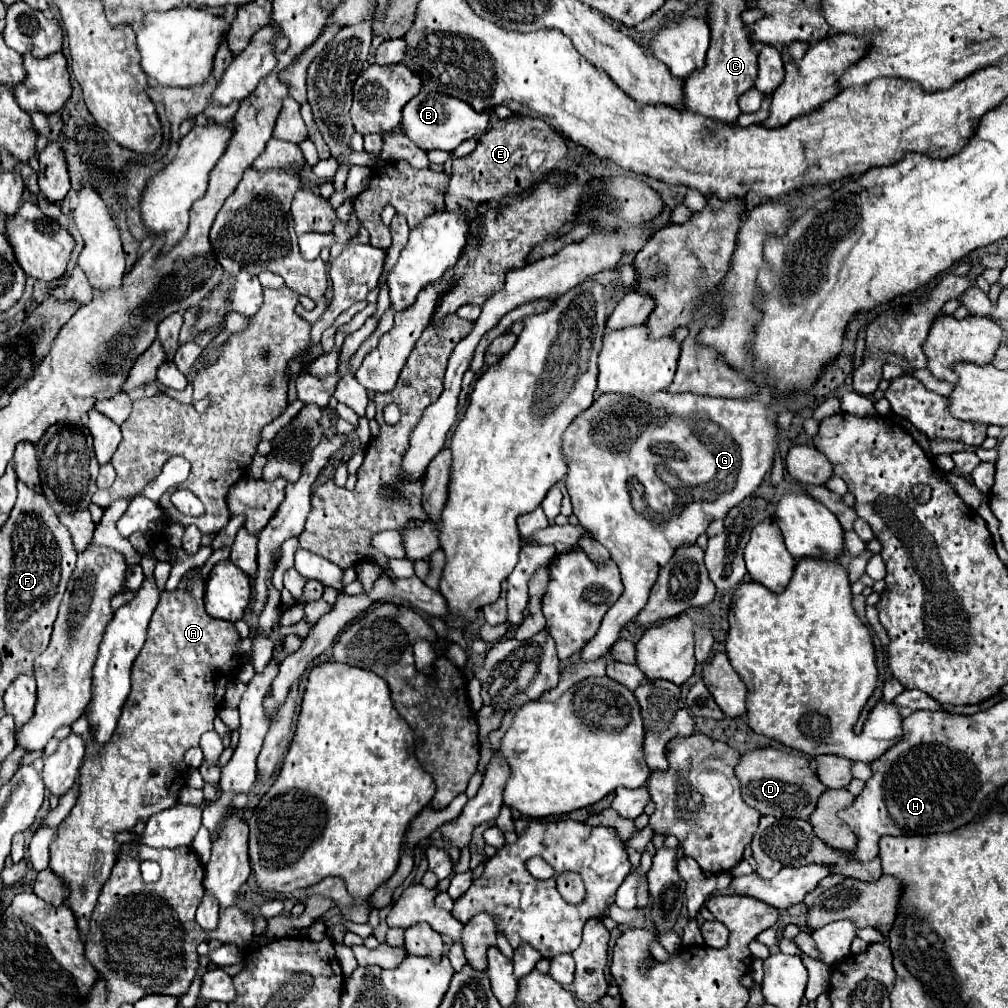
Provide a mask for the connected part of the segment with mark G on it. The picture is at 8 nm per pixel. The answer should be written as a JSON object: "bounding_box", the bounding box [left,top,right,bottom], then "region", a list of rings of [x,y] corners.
{"bounding_box":[563,392,779,662],"region":[[[657,392],[653,396],[629,396],[629,394],[601,394],[591,408],[587,408],[583,414],[579,414],[571,426],[567,428],[567,432],[563,434],[563,450],[569,462],[569,472],[565,476],[565,484],[567,484],[567,494],[571,496],[571,504],[573,504],[573,514],[579,518],[579,524],[583,528],[587,528],[595,540],[599,540],[613,556],[613,562],[619,566],[621,572],[621,582],[625,586],[621,598],[607,610],[599,632],[585,644],[585,648],[581,650],[581,660],[583,662],[595,662],[601,656],[605,656],[611,646],[619,640],[619,634],[623,630],[623,626],[635,618],[641,608],[647,604],[649,592],[657,580],[659,570],[669,562],[669,558],[673,556],[675,548],[679,548],[679,544],[693,544],[709,526],[711,520],[717,518],[725,518],[727,512],[737,506],[745,496],[753,494],[757,490],[757,486],[763,482],[765,474],[773,468],[773,458],[779,450],[779,426],[775,422],[775,418],[767,416],[767,406],[759,400],[733,400],[733,398],[711,398],[711,396],[699,396],[699,394],[667,394],[667,392]]]}

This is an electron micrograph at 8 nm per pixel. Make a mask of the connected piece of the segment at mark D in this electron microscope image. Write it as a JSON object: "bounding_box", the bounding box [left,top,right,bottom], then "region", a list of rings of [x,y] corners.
{"bounding_box":[735,748,827,820],"region":[[[761,748],[745,752],[735,768],[735,774],[741,780],[743,800],[749,806],[757,808],[761,814],[771,814],[777,818],[809,820],[819,800],[819,794],[827,792],[823,784],[819,784],[819,778],[815,776],[809,758],[779,748]]]}

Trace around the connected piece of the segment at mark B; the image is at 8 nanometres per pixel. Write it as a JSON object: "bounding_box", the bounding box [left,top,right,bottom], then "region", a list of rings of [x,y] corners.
{"bounding_box":[401,90,489,152],"region":[[[421,90],[415,98],[411,98],[405,104],[401,128],[423,152],[431,152],[431,150],[453,152],[463,140],[475,138],[475,136],[479,136],[479,132],[487,130],[487,122],[489,122],[487,110],[479,114],[469,104],[463,104],[461,100],[443,96],[439,92],[425,94],[425,90]]]}

